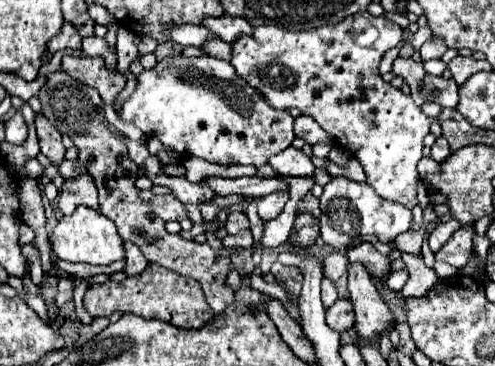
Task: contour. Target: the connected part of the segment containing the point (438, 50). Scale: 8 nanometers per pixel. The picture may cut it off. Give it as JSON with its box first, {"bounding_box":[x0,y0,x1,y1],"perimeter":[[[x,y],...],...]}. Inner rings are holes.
{"bounding_box":[420,36,448,60],"perimeter":[[[434,36],[434,38],[430,38],[428,42],[422,44],[420,56],[422,56],[422,60],[432,60],[432,58],[440,58],[446,50],[448,50],[448,48],[446,48],[444,40],[438,38],[438,36]]]}

